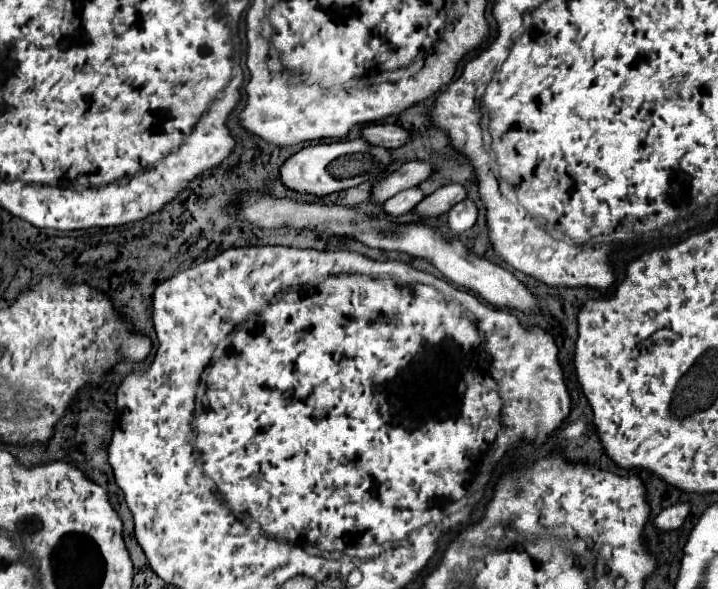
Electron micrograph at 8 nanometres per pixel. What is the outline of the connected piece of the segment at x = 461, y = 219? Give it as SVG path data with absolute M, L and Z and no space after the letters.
M462 200L448 212L448 228L454 234L462 234L464 230L474 226L476 216L478 216L478 210L476 210L474 202L472 200Z

